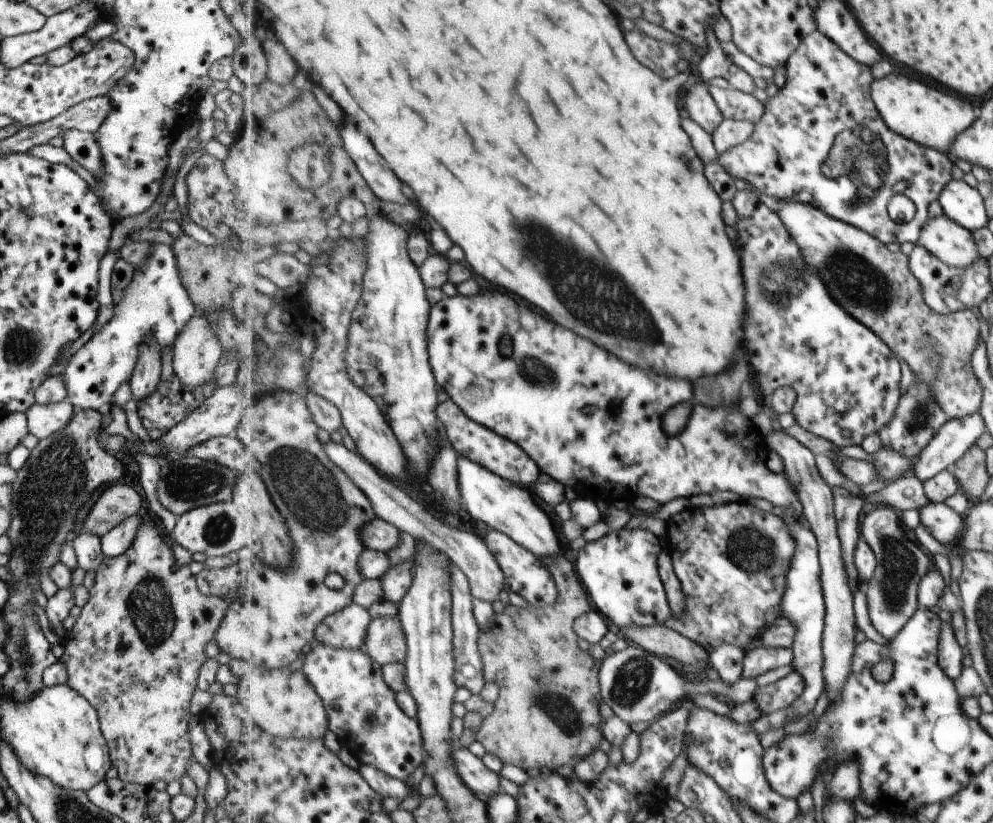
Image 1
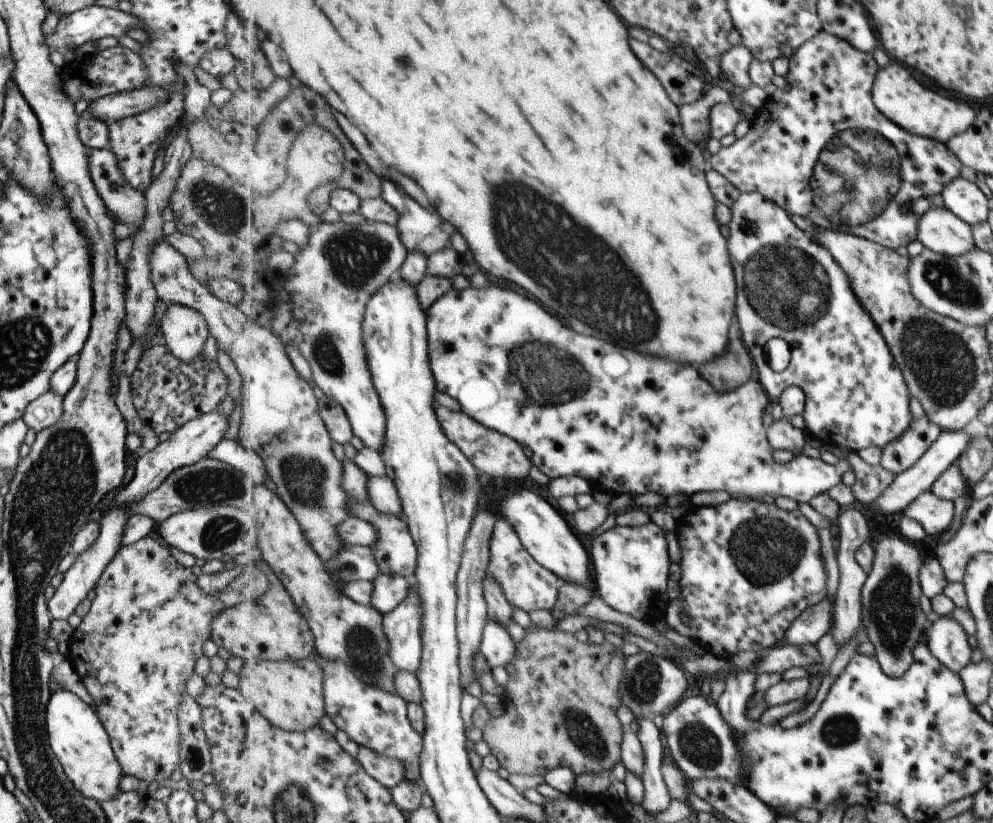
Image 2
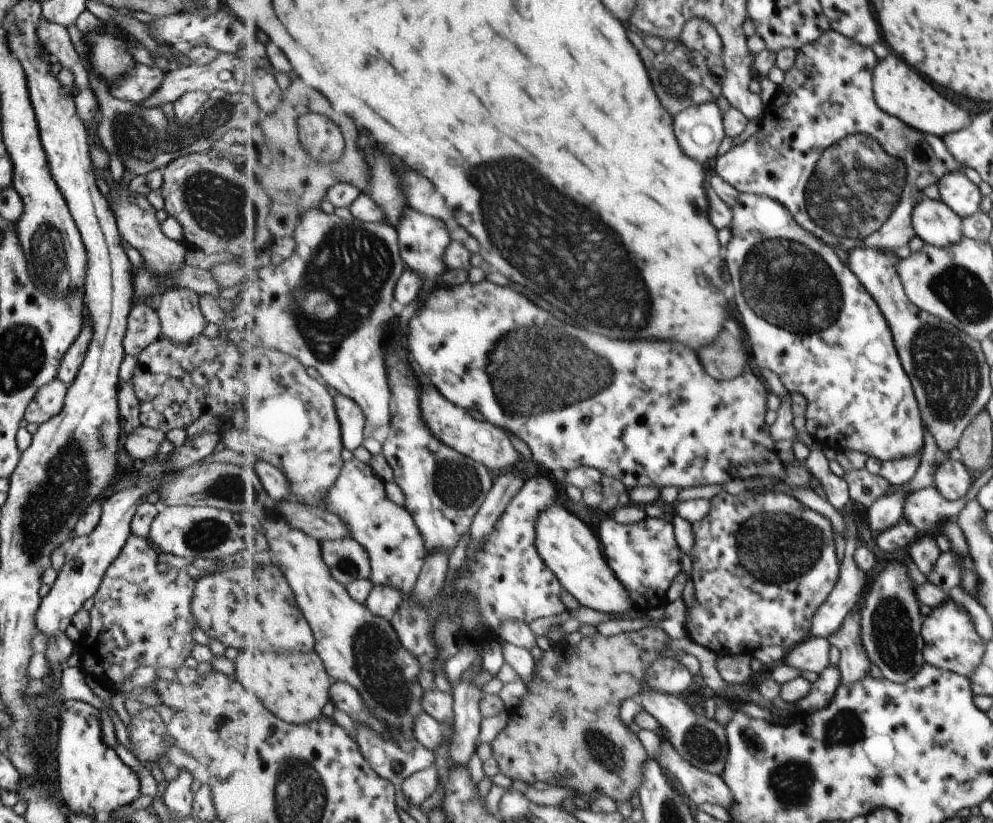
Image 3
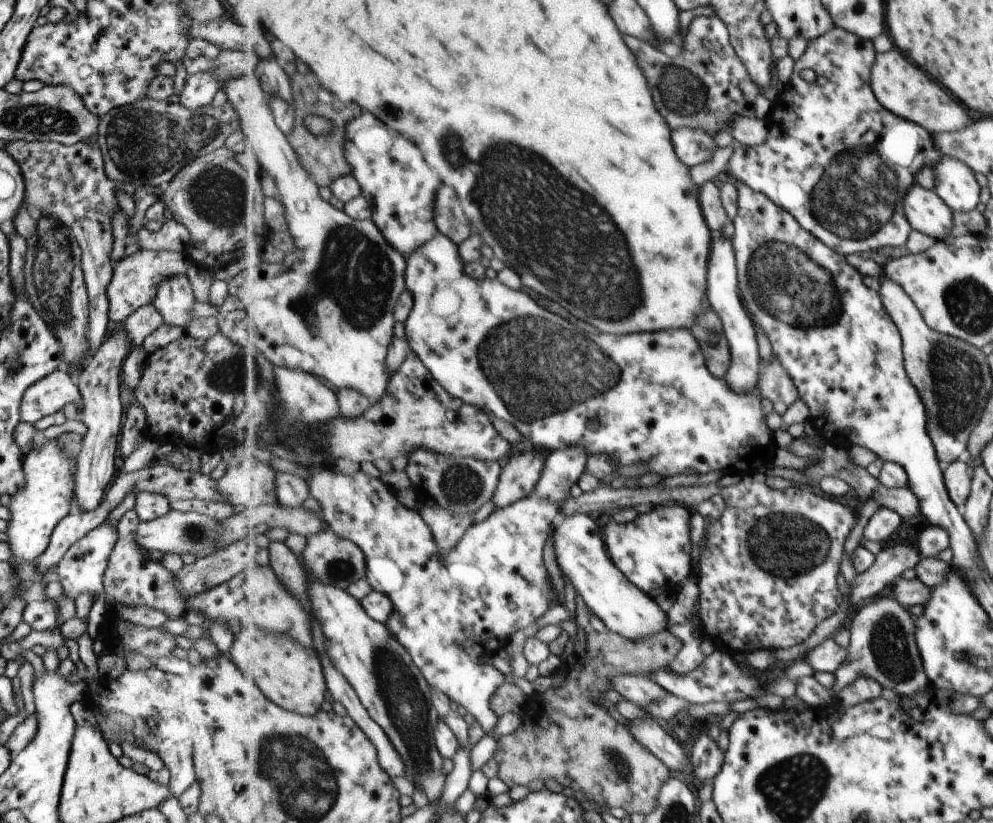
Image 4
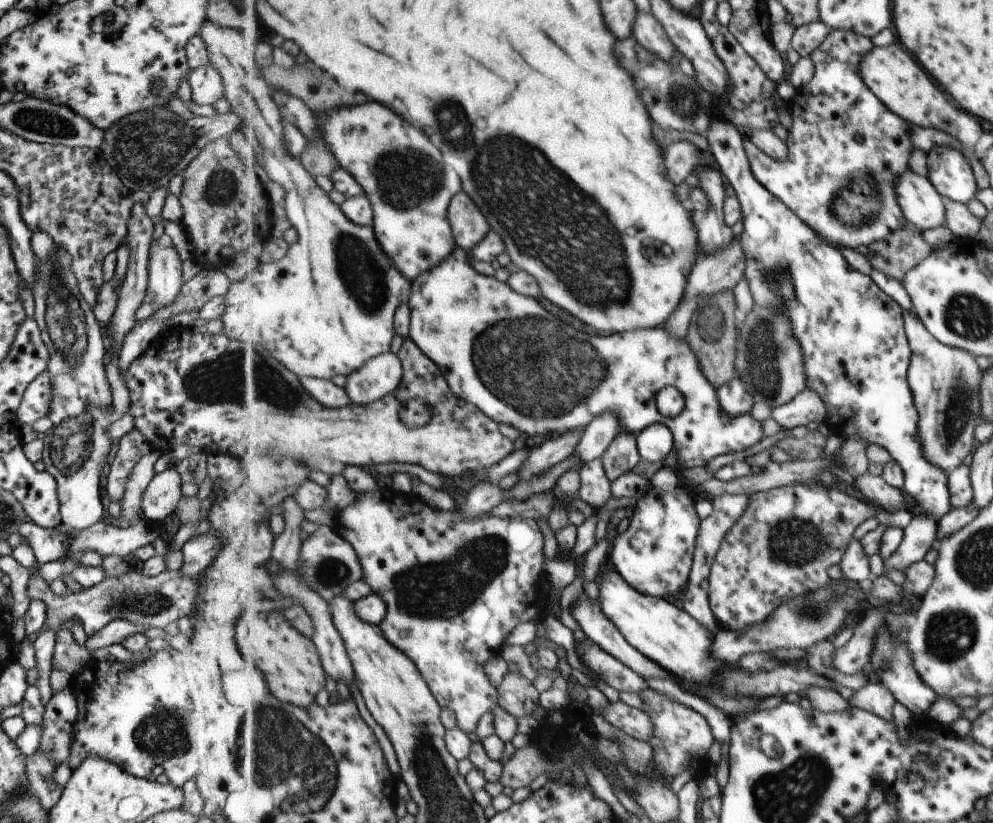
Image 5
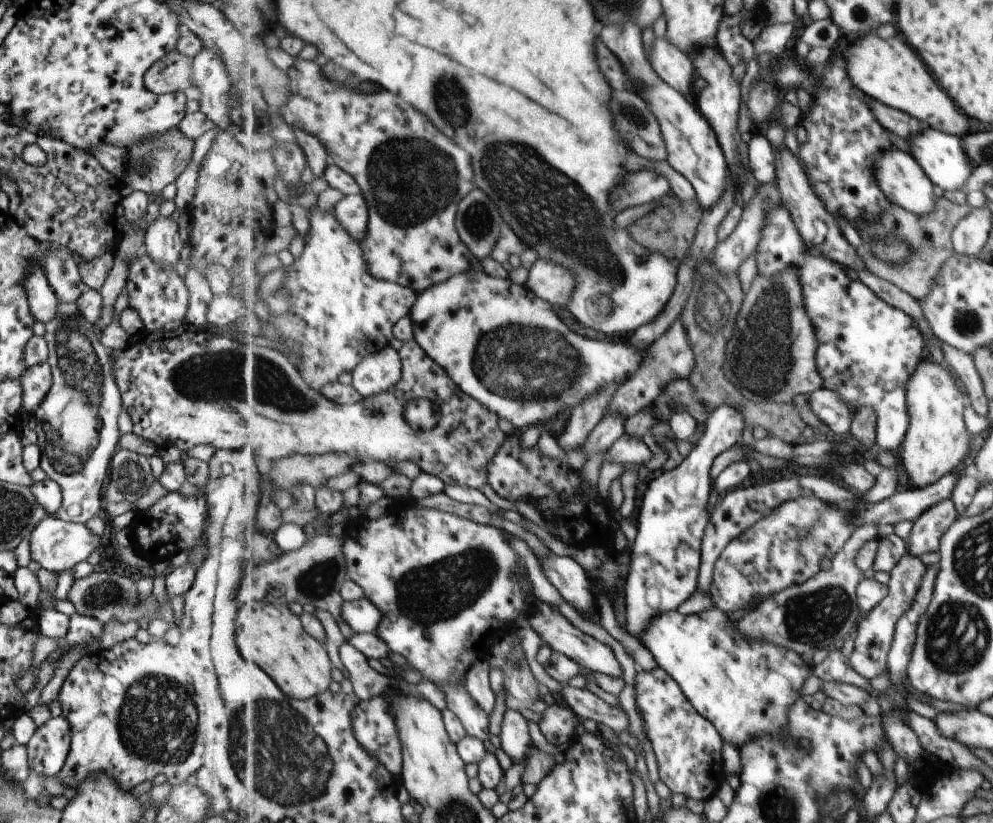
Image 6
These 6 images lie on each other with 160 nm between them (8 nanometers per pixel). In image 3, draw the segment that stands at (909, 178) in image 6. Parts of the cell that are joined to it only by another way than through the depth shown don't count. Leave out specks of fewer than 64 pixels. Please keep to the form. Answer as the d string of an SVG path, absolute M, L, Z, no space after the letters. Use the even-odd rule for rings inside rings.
M923 197L911 214L913 230L925 244L946 247L959 241L959 218L941 200Z

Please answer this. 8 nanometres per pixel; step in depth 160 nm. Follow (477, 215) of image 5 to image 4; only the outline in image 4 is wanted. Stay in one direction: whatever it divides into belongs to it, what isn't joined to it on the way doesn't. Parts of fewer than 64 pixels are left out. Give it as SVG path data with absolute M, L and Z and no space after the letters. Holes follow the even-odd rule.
M445 184L437 194L436 208L434 209L437 226L447 238L453 239L453 242L460 245L473 236L471 220L463 212L464 208L459 195L453 187Z

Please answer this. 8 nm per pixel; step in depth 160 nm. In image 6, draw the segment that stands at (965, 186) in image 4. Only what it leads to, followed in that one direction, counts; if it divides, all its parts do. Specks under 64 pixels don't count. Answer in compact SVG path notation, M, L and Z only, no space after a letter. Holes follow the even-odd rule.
M924 125L924 129L909 138L909 155L920 164L924 174L932 180L932 184L945 191L963 191L965 178L969 176L969 160L961 150L961 144L955 136L949 136L939 130Z

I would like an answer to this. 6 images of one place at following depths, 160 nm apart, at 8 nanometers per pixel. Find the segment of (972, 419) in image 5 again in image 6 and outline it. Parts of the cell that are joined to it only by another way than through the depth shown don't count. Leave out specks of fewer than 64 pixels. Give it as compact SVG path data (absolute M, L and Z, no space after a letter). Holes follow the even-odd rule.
M929 356L921 358L921 364L917 364L915 371L910 375L906 386L909 404L909 432L902 448L902 461L910 487L923 488L933 482L938 482L945 474L957 470L957 464L963 460L963 456L969 450L969 438L965 432L964 418L961 418L963 410L963 396L955 388L955 378L951 380L951 370L947 370L946 364L938 364Z

